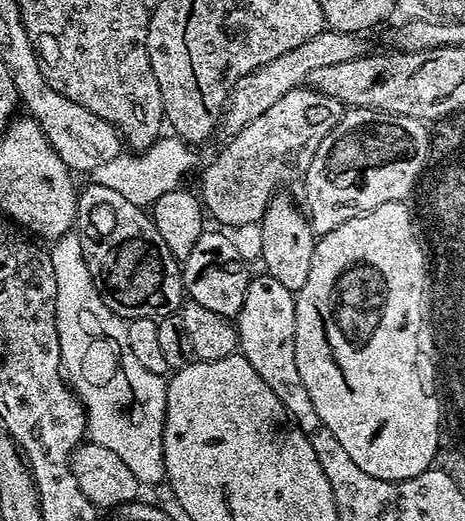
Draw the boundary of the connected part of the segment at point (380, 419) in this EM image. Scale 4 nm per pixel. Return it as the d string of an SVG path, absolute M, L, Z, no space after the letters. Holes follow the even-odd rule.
M406 201L384 203L369 213L349 217L321 234L314 242L308 283L298 289L294 298L296 365L316 407L316 415L320 415L322 425L336 435L344 451L348 451L348 456L363 471L389 481L407 481L431 468L444 437L444 409L442 413L437 399L426 390L418 374L418 340L428 315L414 315L414 321L402 319L402 295L416 293L414 289L422 285L422 275L428 268L428 249L418 238L410 209ZM396 259L404 267L400 273L394 269Z

